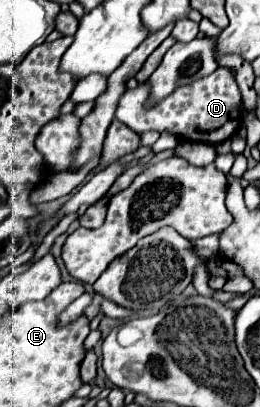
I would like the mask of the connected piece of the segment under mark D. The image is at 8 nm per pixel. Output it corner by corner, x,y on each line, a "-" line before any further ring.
218,67
212,75
176,89
172,95
166,97
166,101
160,101
148,111
144,109
146,99
148,99
146,85
138,85
136,89
126,91
118,103
116,119
126,123
136,133
144,133
150,129
156,129
160,133
172,131
182,141
204,141
212,145
232,137
242,123
242,113
240,113
242,95
238,91
232,71
226,67

